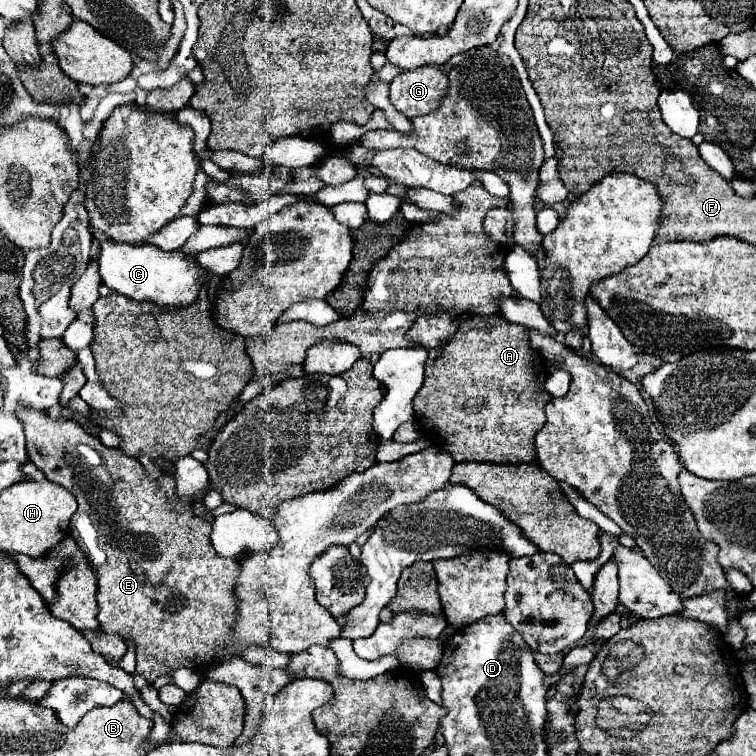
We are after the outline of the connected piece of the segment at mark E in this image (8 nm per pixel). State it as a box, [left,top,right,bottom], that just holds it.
[16,407,240,683]

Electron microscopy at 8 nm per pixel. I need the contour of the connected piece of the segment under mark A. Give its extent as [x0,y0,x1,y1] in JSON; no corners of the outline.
[414,315,552,463]

